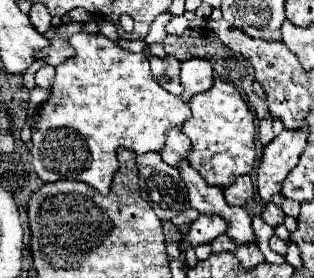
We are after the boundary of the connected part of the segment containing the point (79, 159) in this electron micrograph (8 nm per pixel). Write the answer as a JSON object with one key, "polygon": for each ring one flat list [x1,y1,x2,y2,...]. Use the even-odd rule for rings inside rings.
{"polygon":[[79,33,69,37,69,45,77,51,75,57,57,65,57,77,49,99,43,103,37,117,37,131,33,133,33,167,43,183,55,183,63,179,83,181,95,187,99,193,109,193,113,175,117,173,117,149,127,147,137,155,155,151,161,153,165,145,165,133,173,125,181,125,191,117,191,109,179,95,169,95,153,77,149,59,143,53,131,53,121,49,115,41,99,35]]}

